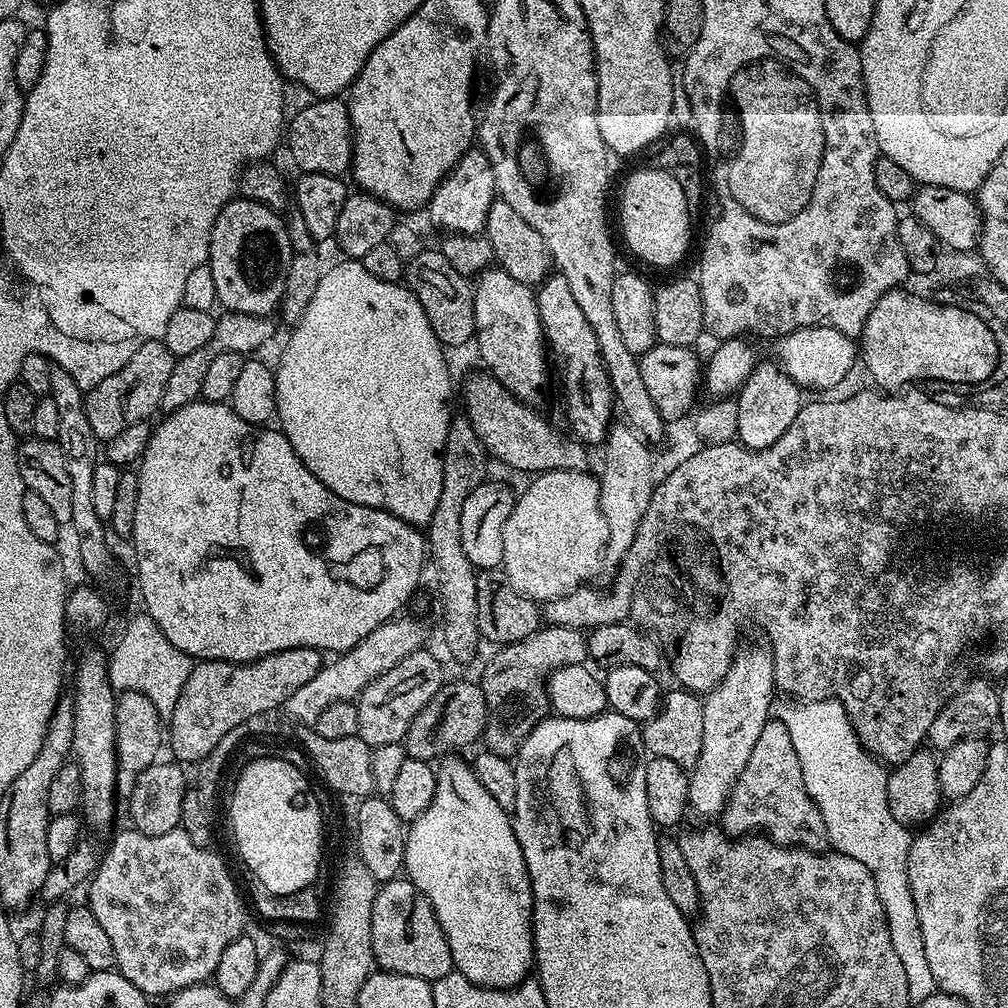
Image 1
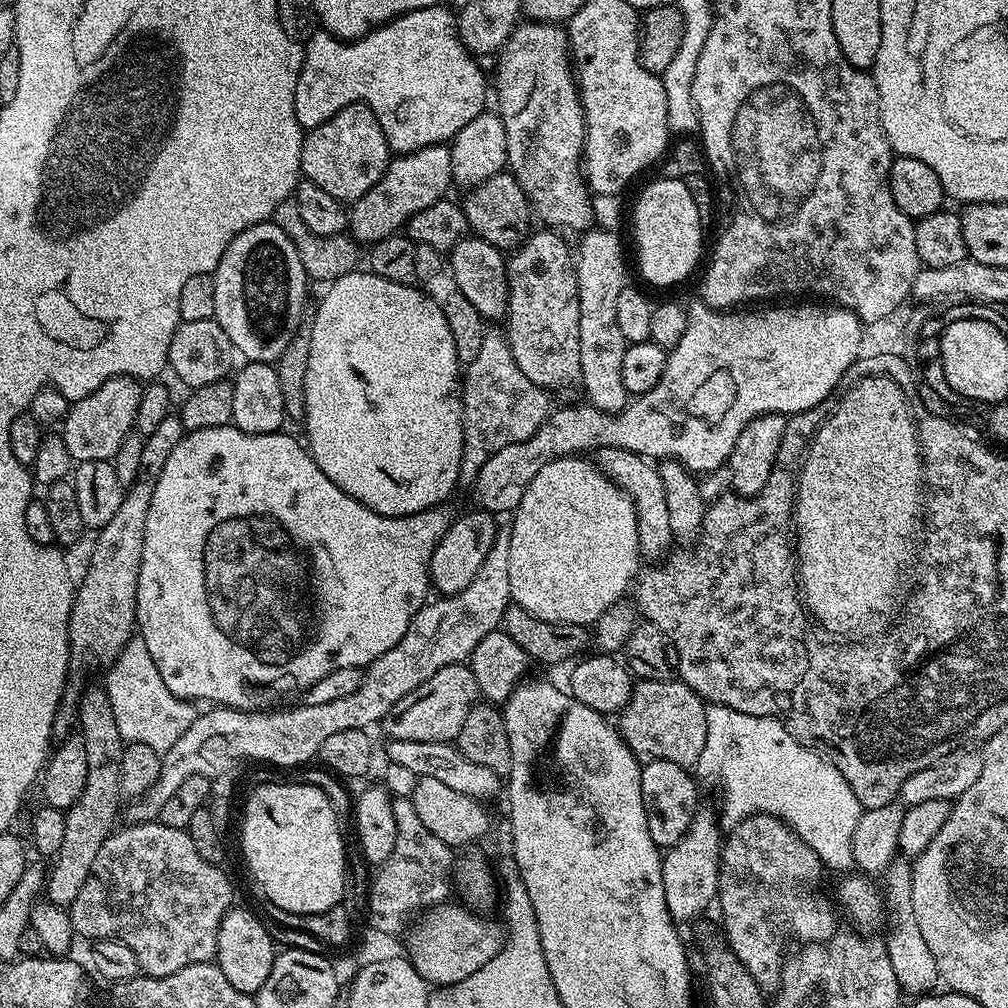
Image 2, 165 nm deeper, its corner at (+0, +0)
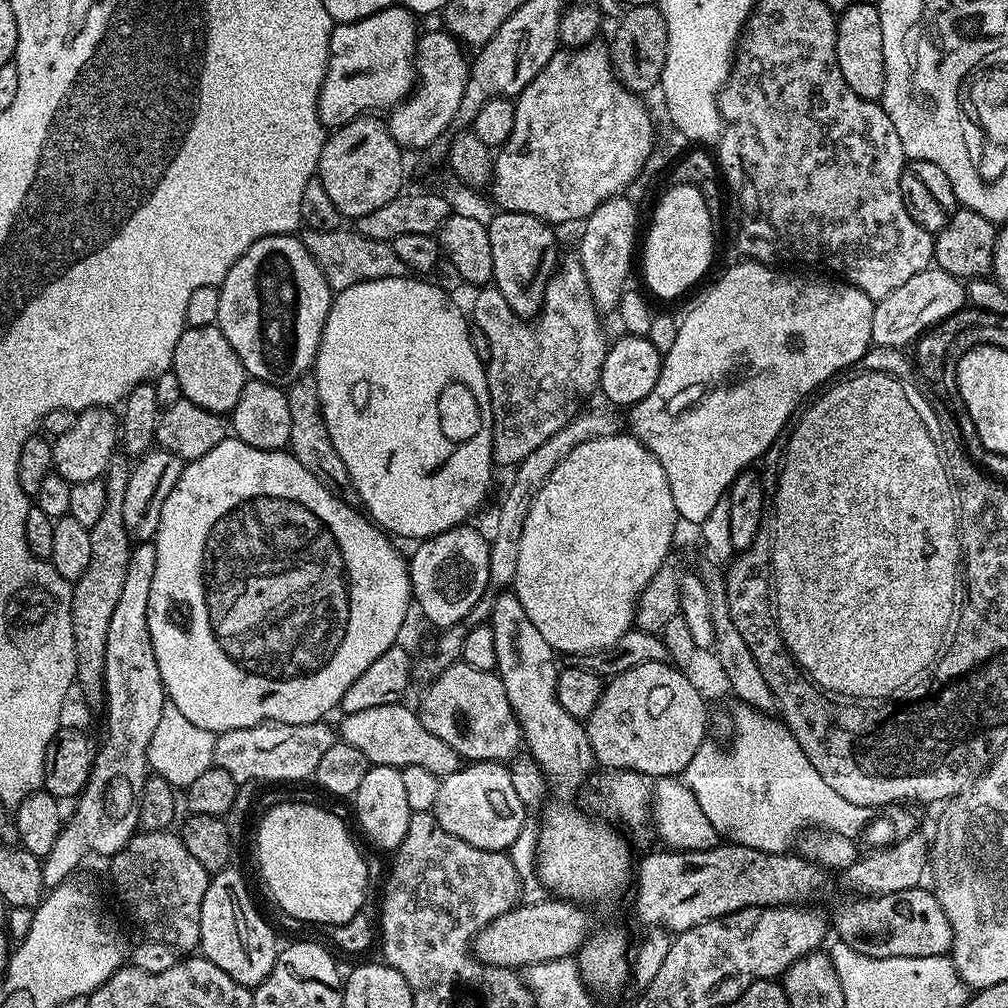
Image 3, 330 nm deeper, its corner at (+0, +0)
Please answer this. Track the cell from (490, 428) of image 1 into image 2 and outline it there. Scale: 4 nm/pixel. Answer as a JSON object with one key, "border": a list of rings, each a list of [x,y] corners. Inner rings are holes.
{"border":[[[597,448],[594,463],[619,488],[627,492],[636,507],[640,551],[648,562],[660,562],[673,551],[674,541],[670,530],[670,514],[666,507],[666,490],[662,487],[659,467],[649,457],[639,456],[621,448]]]}

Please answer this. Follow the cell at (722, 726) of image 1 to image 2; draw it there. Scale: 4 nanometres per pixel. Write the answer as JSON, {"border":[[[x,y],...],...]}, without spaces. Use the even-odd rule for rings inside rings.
{"border":[[[697,809],[687,827],[686,834],[672,847],[667,849],[661,860],[662,884],[666,895],[667,909],[673,921],[690,920],[702,913],[719,895],[720,849],[722,847],[722,828],[712,809]]]}

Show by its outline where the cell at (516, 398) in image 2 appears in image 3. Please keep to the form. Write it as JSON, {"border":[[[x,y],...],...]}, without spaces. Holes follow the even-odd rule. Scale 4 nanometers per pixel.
{"border":[[[572,258],[565,264],[563,261],[544,292],[543,308],[529,320],[514,314],[514,310],[510,310],[510,302],[502,298],[495,286],[484,286],[477,292],[480,293],[472,300],[470,320],[490,342],[490,358],[486,367],[492,399],[492,459],[497,465],[515,466],[529,454],[534,454],[546,438],[570,423],[589,403],[587,400],[591,398],[592,391],[595,393],[599,389],[602,362],[608,353],[610,340],[604,337],[604,328],[600,325],[602,313],[592,300],[579,259]]]}

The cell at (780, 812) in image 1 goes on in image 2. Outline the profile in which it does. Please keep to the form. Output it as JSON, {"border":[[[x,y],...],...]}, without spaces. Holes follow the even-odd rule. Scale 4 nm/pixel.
{"border":[[[757,814],[749,816],[747,820],[743,820],[741,824],[735,824],[734,827],[723,837],[722,847],[720,849],[720,882],[718,906],[720,904],[720,920],[724,923],[723,939],[726,941],[732,953],[742,962],[742,966],[746,966],[746,970],[750,970],[750,974],[754,978],[754,982],[758,982],[760,987],[765,990],[772,990],[779,985],[780,971],[786,966],[784,960],[784,943],[793,936],[799,942],[827,942],[831,936],[835,936],[838,931],[836,925],[837,909],[828,902],[824,896],[819,896],[812,887],[820,880],[820,875],[825,875],[826,869],[822,861],[818,858],[818,854],[814,854],[814,850],[810,850],[810,846],[806,846],[806,842],[802,842],[802,838],[798,838],[798,834],[793,832],[784,821],[777,816],[766,816]]]}

